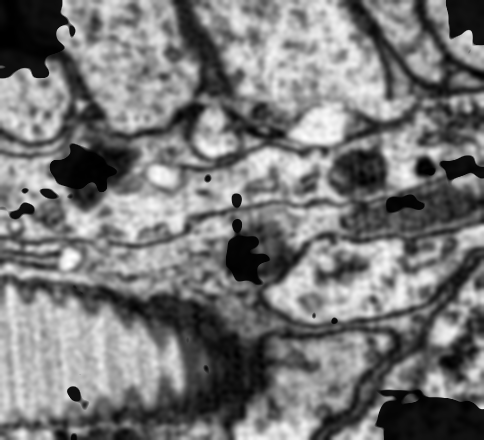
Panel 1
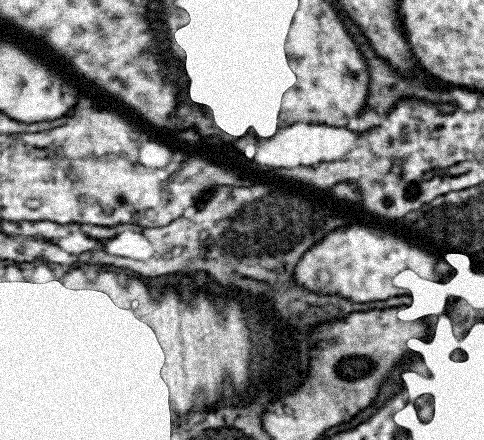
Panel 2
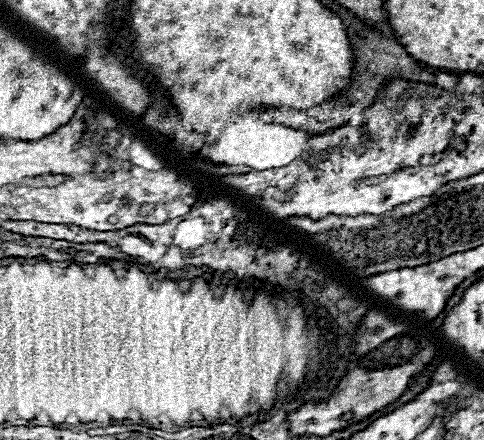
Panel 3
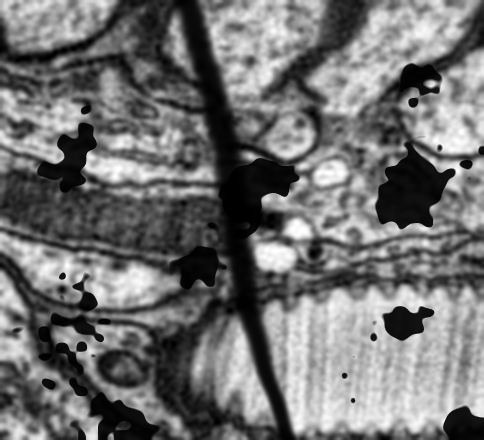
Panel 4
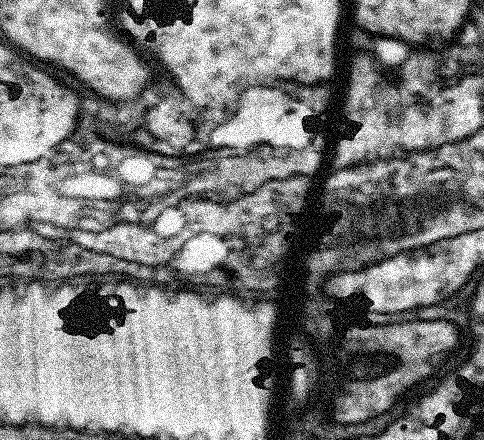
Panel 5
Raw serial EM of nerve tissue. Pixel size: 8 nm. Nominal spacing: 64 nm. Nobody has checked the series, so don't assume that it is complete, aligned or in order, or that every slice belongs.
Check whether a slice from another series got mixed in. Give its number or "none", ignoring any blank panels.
none

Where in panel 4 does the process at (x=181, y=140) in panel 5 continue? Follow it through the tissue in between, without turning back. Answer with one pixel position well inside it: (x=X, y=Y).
(x=290, y=135)

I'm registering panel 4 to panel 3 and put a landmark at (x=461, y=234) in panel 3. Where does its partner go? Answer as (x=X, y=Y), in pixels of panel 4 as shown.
(x=19, y=214)

